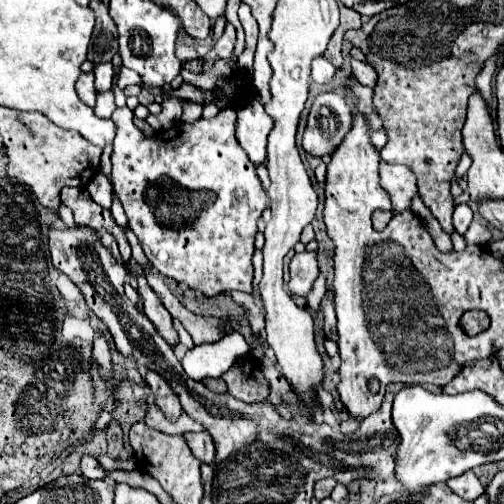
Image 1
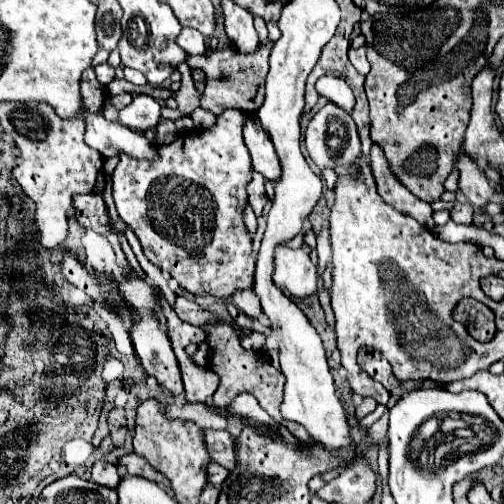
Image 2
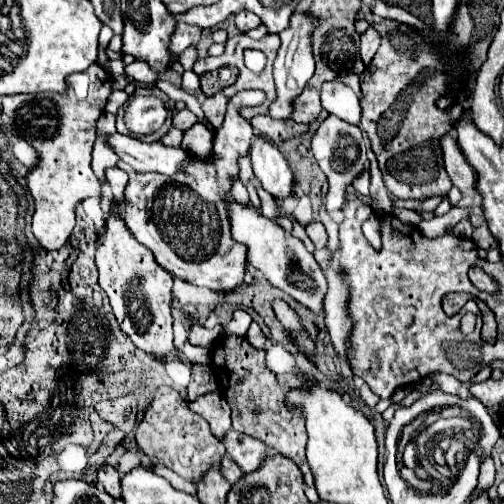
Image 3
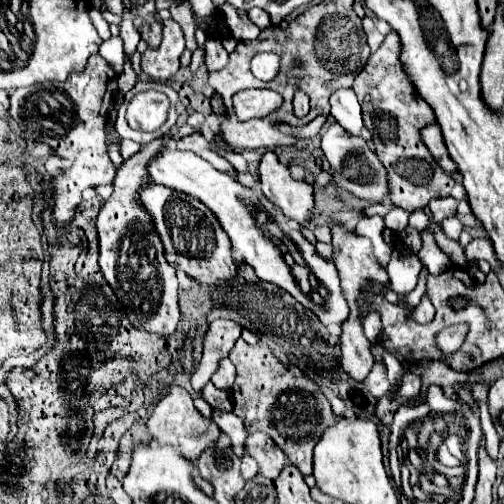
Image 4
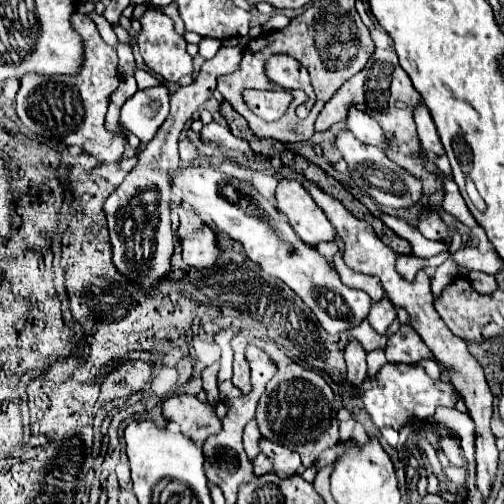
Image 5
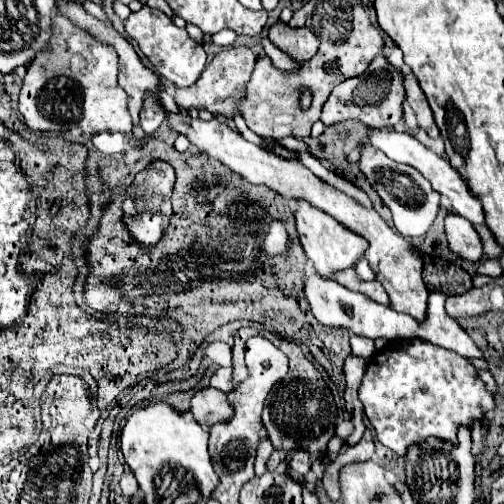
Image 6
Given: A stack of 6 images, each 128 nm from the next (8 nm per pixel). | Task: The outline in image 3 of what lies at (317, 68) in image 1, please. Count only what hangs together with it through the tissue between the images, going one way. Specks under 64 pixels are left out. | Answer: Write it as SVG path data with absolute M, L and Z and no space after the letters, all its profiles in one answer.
M326 82L322 86L322 106L328 114L358 126L360 124L360 102L354 90L340 82Z

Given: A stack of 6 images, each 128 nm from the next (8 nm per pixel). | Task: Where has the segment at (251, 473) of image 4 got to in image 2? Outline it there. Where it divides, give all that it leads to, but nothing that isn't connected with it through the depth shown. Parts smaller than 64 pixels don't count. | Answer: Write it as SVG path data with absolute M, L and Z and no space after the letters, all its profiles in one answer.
M210 462L210 466L208 466L208 480L212 482L212 484L216 484L218 488L224 484L224 480L228 478L228 470L224 468L224 466L220 466L220 464L216 464L216 462Z

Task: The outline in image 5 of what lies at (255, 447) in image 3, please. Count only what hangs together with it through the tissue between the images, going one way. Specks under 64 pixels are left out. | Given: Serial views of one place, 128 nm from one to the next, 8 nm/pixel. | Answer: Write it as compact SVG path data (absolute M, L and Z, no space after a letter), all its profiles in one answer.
M262 438L260 442L260 448L262 448L262 454L266 454L272 464L274 464L274 472L278 476L294 476L298 474L302 462L300 462L300 456L298 452L292 452L290 448L284 448L272 440L266 440Z

